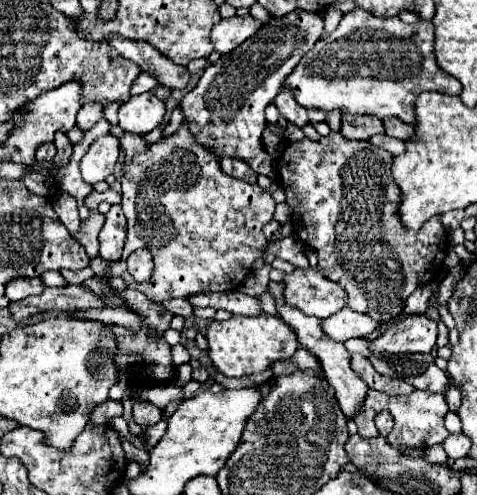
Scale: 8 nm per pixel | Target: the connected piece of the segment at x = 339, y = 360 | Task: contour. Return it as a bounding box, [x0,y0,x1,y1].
[269,282,367,420]

